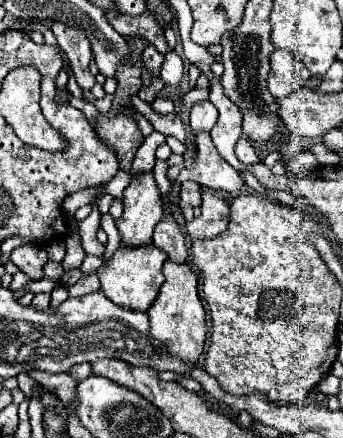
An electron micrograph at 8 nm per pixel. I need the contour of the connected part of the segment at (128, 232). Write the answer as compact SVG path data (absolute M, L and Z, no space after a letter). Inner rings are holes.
M151 171L135 173L131 177L131 183L123 195L123 203L123 217L115 221L123 237L121 245L149 245L153 239L153 229L163 215L161 193Z

